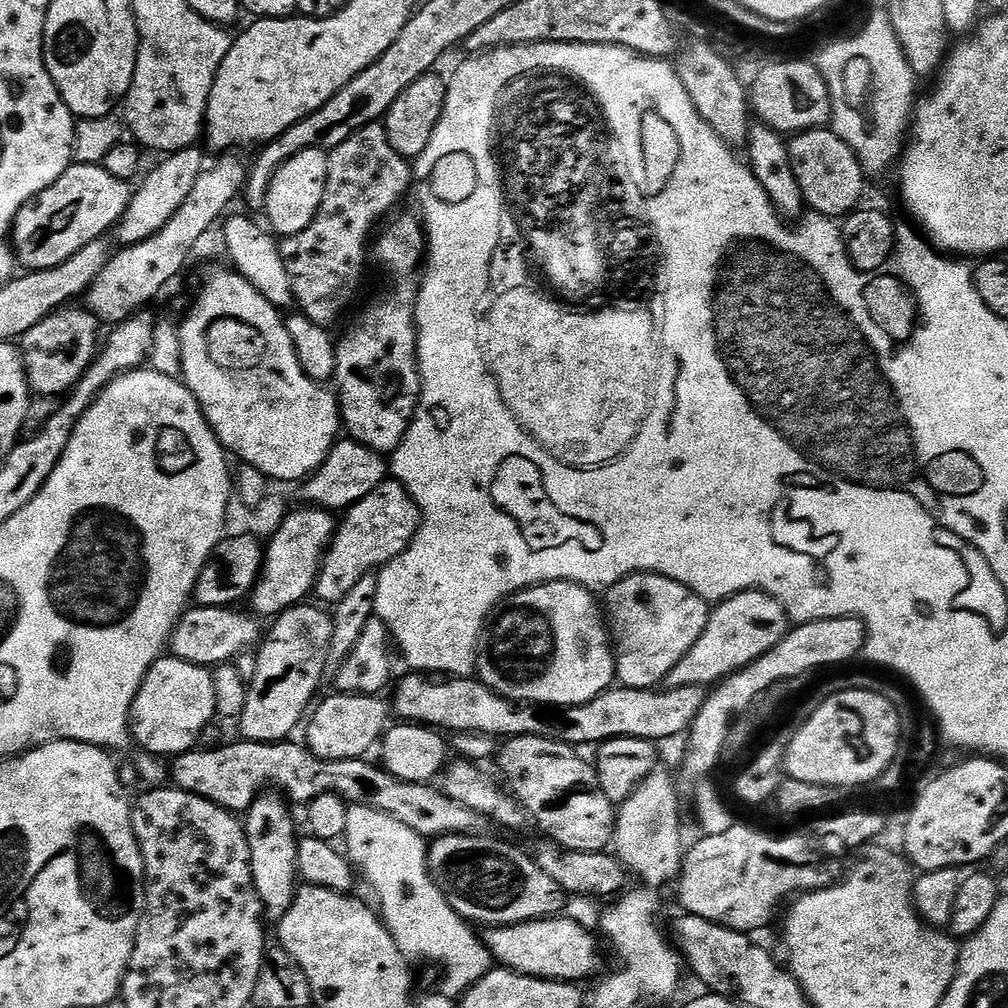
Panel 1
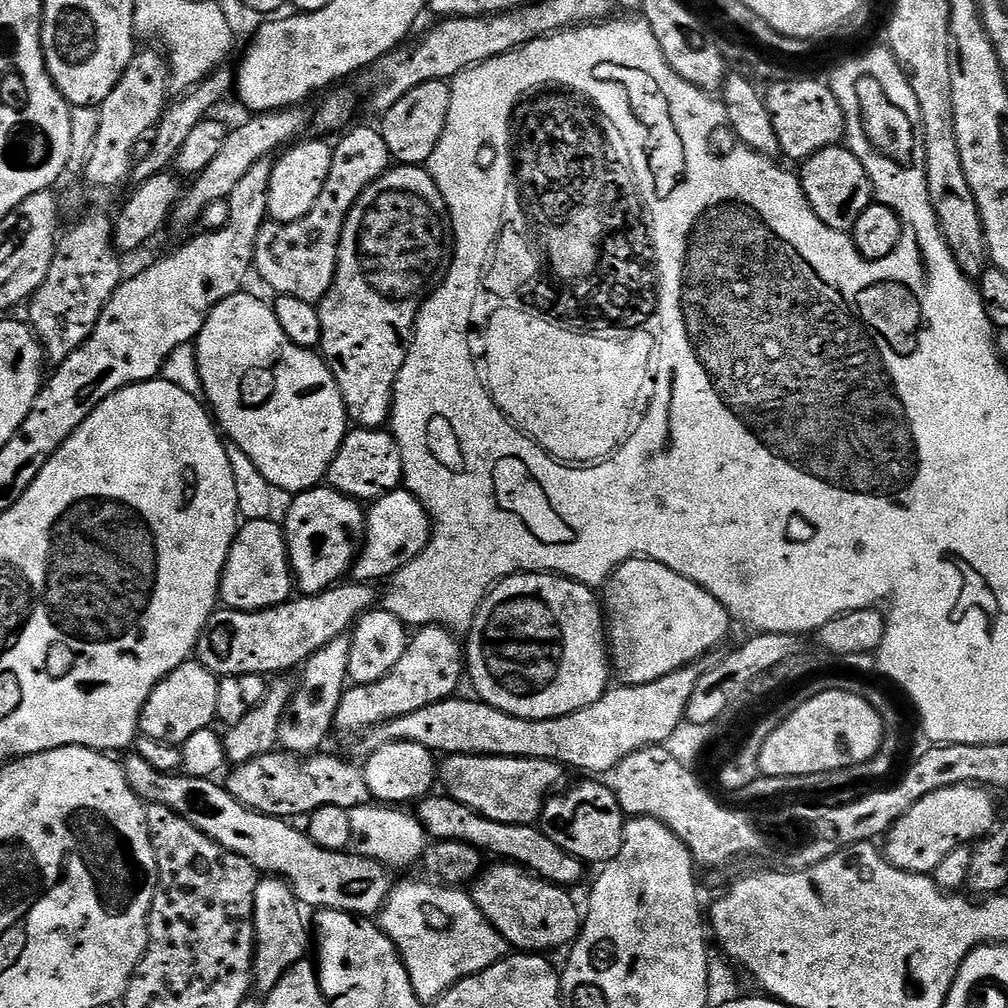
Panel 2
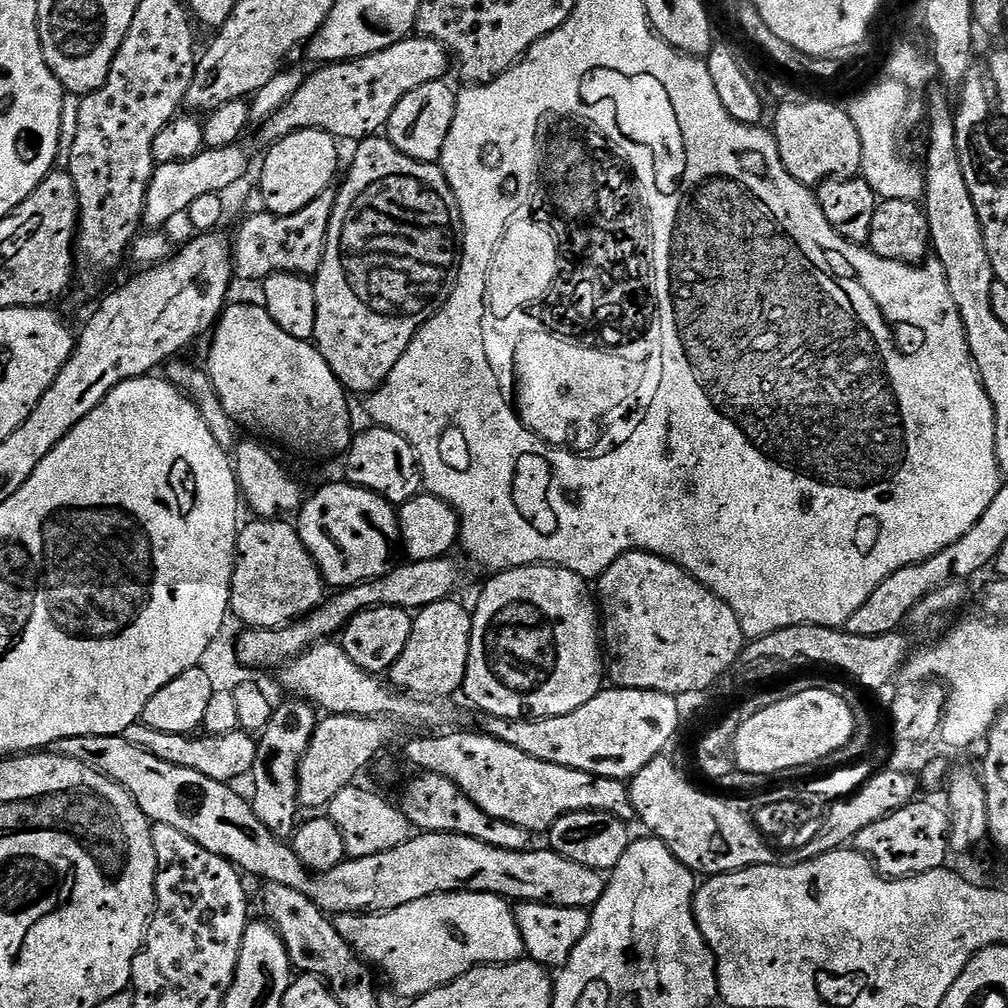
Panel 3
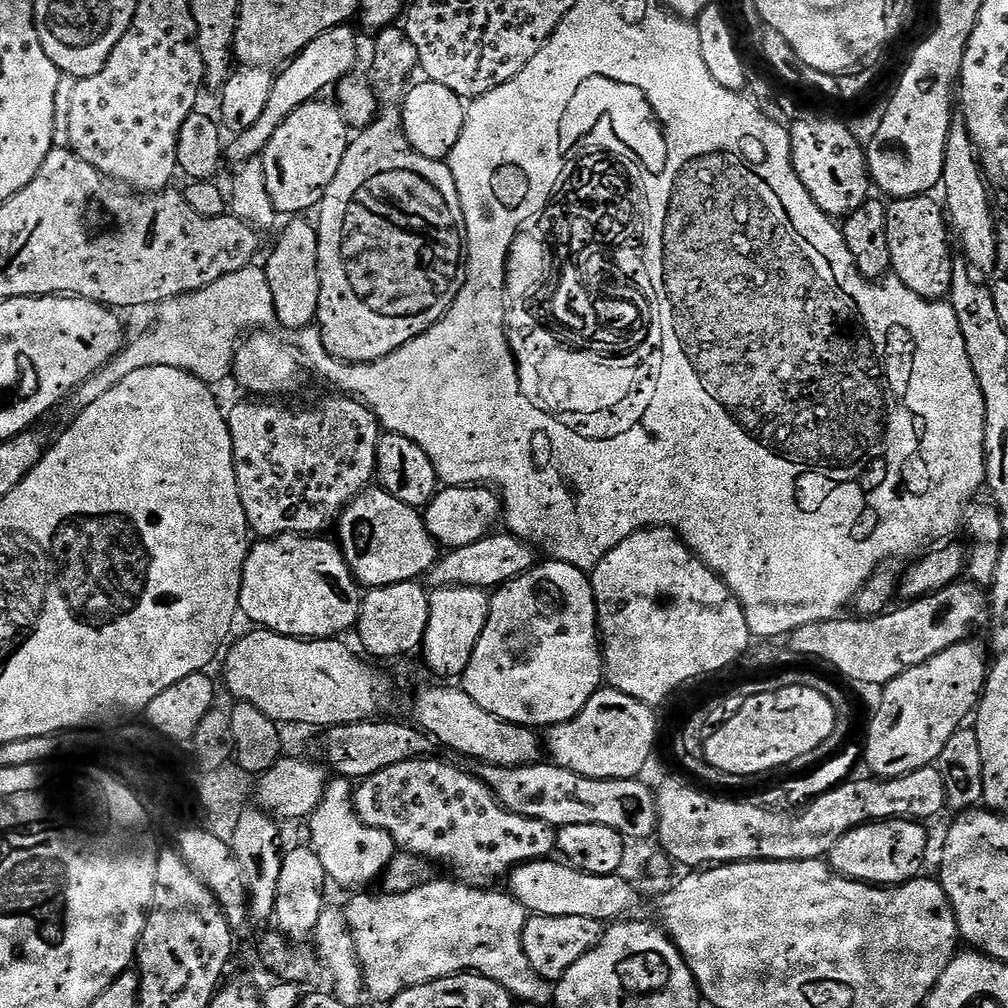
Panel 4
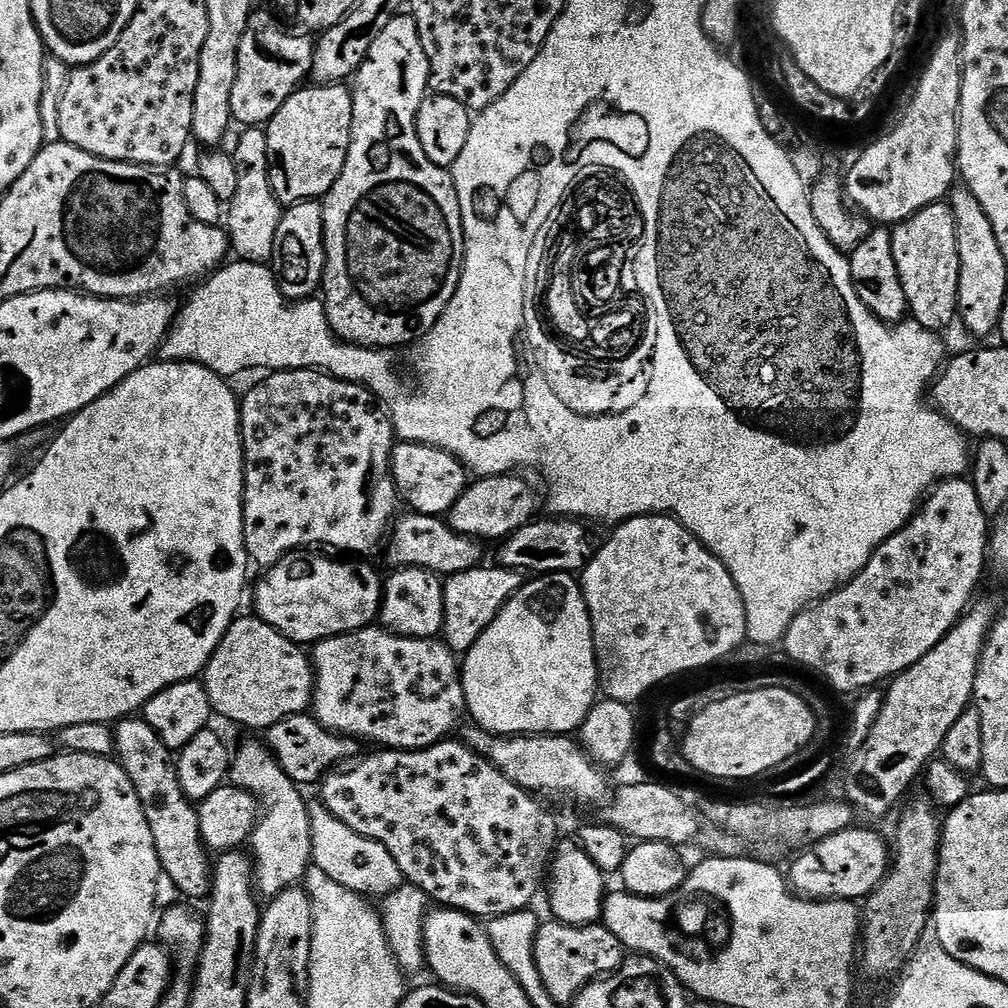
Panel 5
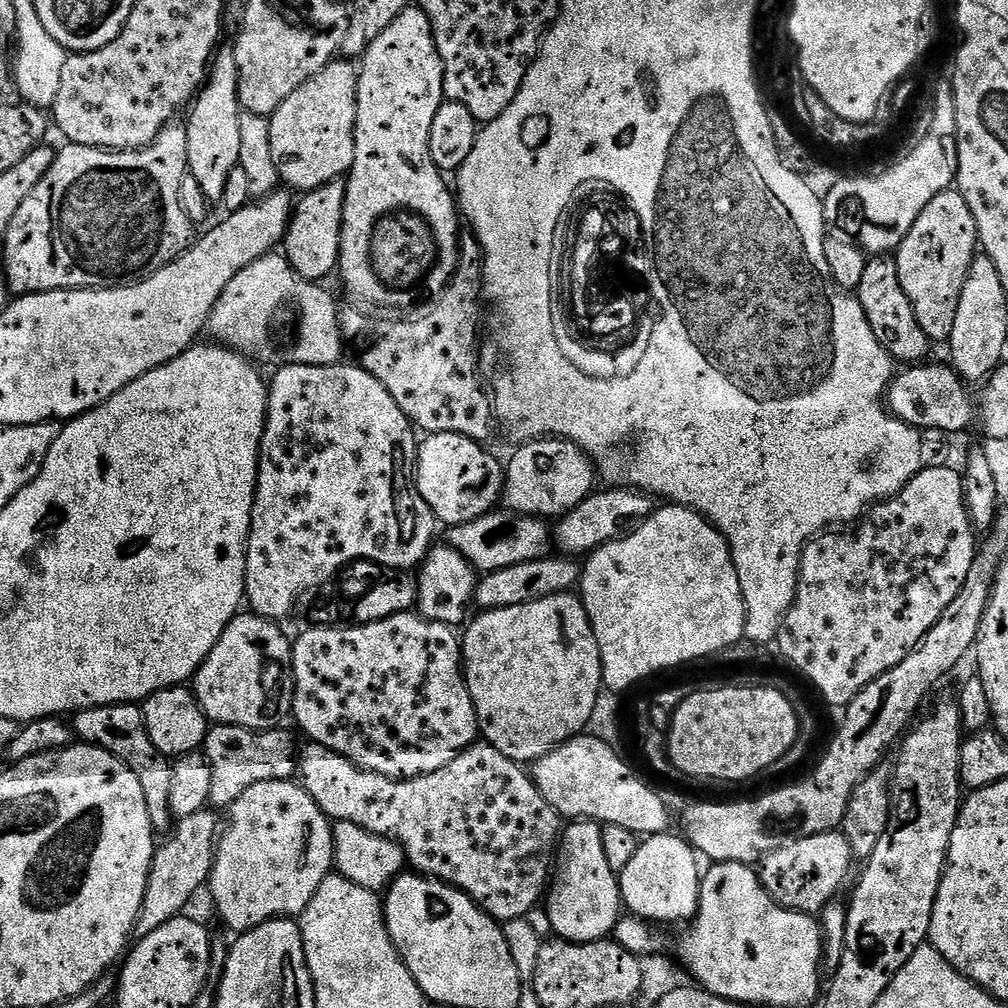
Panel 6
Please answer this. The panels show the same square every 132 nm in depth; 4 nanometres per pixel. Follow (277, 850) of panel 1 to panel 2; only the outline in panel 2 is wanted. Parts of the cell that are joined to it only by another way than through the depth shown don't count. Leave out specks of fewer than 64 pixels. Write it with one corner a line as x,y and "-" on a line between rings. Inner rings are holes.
265,875
256,885
254,894
254,930
256,931
256,960
252,964
255,983
267,990
278,986
278,980
290,966
305,959
310,952
310,928
304,925
302,905
294,890
279,876

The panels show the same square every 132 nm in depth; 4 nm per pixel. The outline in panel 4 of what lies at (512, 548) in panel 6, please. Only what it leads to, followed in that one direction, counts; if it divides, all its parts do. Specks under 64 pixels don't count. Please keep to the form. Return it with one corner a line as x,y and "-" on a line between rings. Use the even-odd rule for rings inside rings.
369,487
359,496
354,497
344,508
344,513
340,515
339,528
340,552
346,558
356,583
365,589
385,588
407,580
419,581
436,565
438,545
430,534
430,530
426,530
423,515
417,509
406,506
406,502
398,502
398,498
394,498
394,494
390,494
382,487

